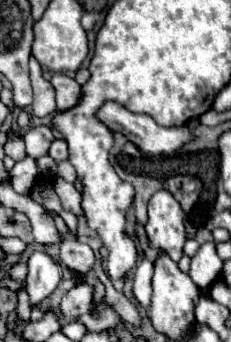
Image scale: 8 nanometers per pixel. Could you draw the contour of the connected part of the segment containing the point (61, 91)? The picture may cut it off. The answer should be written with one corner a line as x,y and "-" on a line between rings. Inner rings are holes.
56,73
52,77
52,85
56,89
56,107
58,107
58,111
64,111
64,109
76,105
76,99
80,97
80,85
72,77

